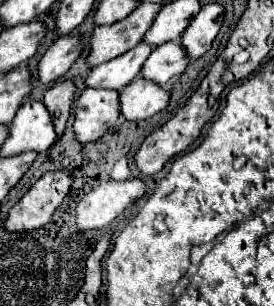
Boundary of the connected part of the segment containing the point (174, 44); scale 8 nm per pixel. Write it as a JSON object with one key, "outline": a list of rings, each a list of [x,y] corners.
{"outline":[[[169,41],[165,45],[159,45],[153,49],[149,59],[145,61],[141,69],[141,77],[147,81],[153,81],[157,85],[167,85],[167,81],[173,75],[179,75],[185,71],[189,59],[185,49],[179,41]]]}

